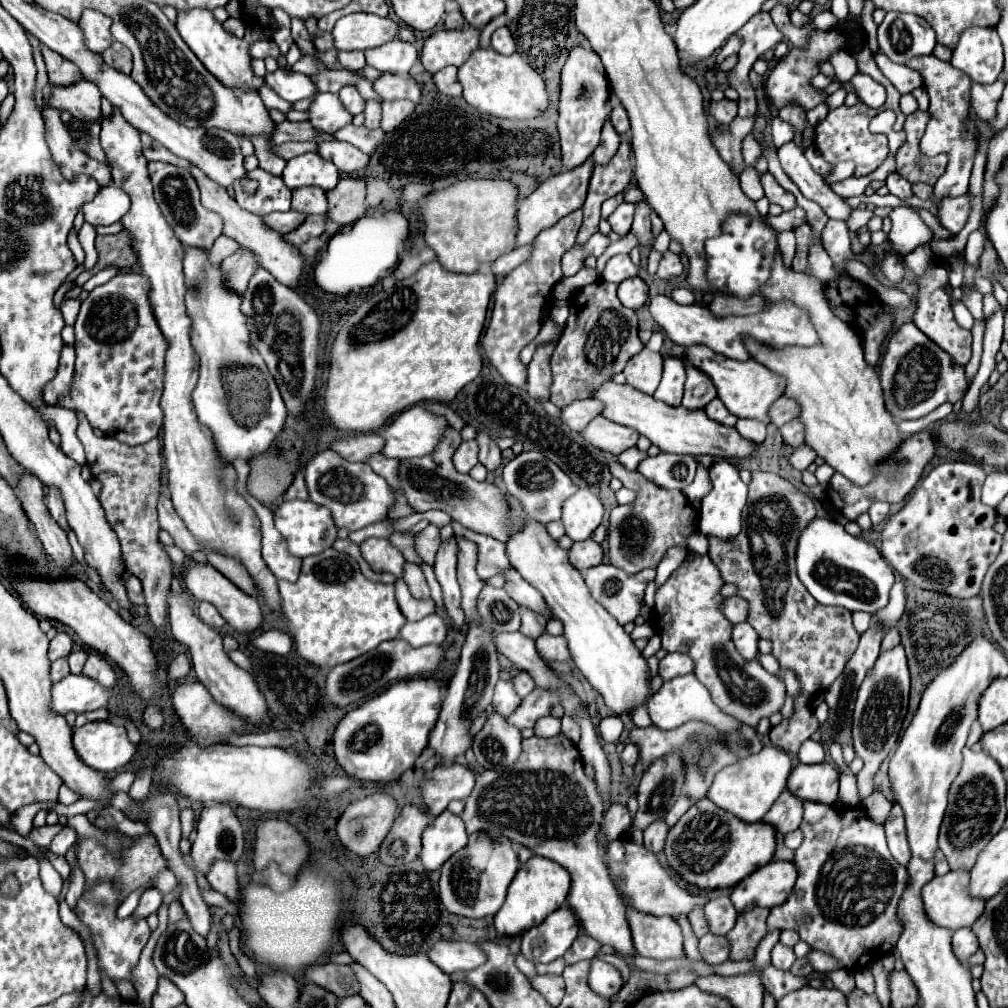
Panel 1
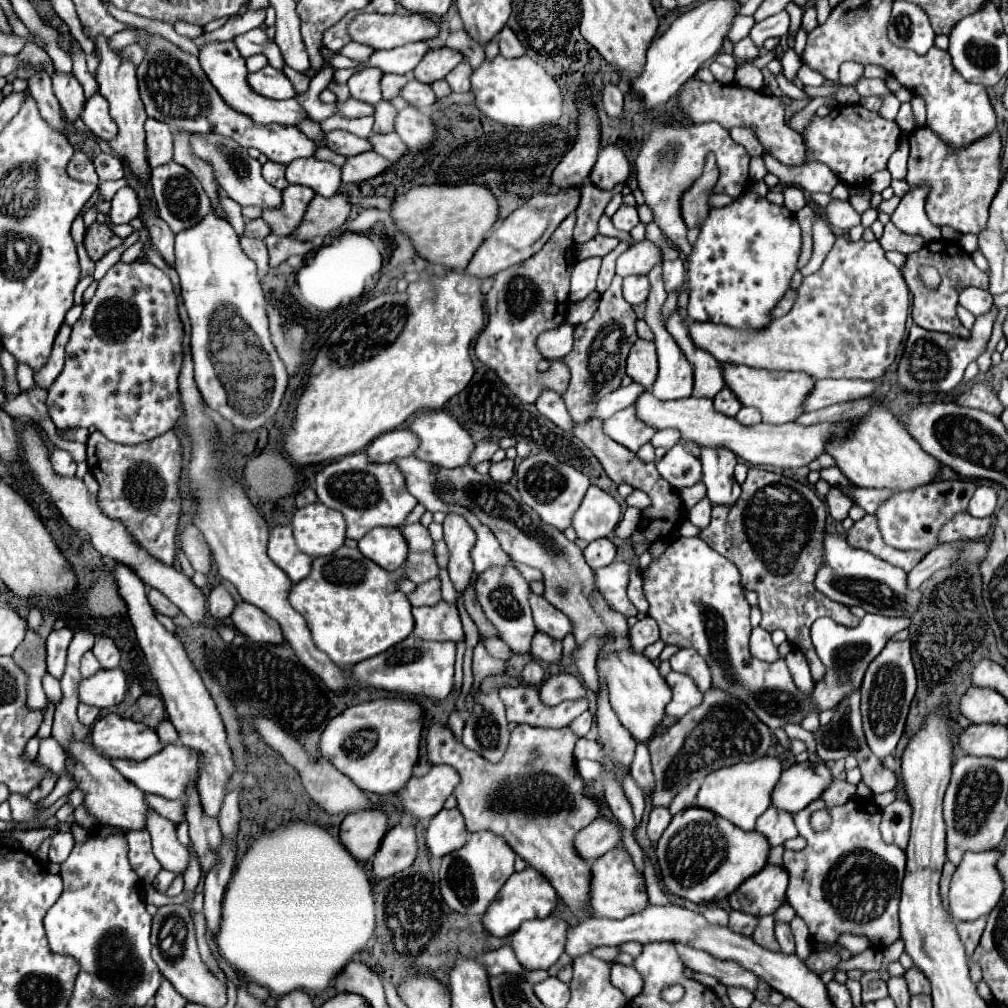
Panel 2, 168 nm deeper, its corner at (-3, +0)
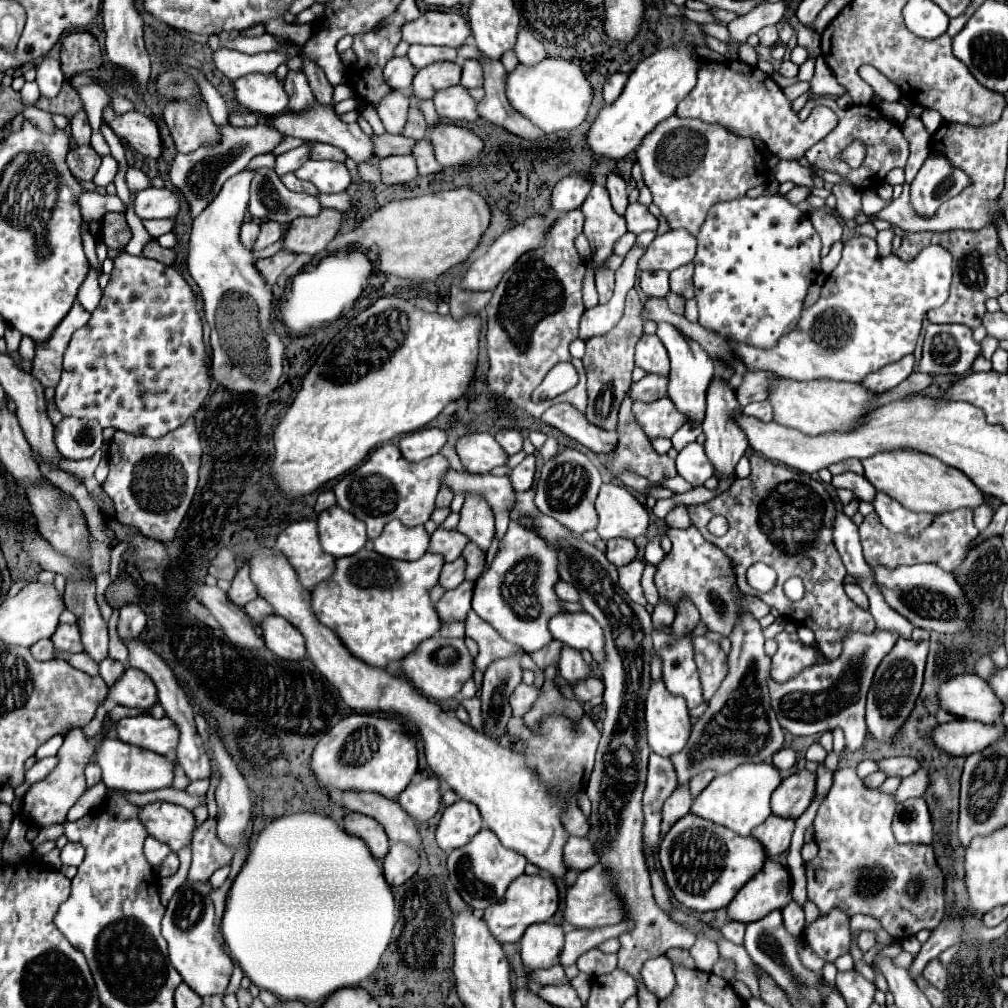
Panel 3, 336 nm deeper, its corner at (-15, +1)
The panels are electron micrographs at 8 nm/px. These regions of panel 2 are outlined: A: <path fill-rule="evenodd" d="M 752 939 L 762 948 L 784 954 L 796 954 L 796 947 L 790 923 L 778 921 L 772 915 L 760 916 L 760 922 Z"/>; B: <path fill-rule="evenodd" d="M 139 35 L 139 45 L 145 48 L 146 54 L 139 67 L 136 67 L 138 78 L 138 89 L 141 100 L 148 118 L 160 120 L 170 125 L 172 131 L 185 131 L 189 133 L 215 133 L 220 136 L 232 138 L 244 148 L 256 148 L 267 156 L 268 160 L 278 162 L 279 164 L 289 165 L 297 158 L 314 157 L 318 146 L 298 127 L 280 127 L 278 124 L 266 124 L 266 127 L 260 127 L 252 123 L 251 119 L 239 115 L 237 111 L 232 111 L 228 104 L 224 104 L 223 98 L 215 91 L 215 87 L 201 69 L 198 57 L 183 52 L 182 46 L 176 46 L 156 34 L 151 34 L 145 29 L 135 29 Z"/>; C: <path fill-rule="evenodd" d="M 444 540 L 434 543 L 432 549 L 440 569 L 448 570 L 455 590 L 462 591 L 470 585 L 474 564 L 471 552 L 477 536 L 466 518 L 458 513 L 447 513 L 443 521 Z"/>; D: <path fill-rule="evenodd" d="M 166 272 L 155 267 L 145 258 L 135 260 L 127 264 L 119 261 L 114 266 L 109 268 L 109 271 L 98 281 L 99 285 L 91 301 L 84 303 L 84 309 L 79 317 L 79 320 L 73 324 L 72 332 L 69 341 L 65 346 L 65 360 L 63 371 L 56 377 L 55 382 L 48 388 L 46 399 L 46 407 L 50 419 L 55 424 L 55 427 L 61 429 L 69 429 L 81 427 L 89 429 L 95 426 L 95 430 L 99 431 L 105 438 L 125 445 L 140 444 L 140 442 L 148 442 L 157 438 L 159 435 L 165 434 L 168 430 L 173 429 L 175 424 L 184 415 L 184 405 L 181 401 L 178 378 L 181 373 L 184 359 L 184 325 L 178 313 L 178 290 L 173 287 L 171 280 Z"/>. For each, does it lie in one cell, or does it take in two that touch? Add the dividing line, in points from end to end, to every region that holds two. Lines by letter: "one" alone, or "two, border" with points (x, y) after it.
A: two, border (774, 919), (773, 933), (781, 950)
B: one
C: two, border (444, 540), (449, 552), (448, 569)
D: one

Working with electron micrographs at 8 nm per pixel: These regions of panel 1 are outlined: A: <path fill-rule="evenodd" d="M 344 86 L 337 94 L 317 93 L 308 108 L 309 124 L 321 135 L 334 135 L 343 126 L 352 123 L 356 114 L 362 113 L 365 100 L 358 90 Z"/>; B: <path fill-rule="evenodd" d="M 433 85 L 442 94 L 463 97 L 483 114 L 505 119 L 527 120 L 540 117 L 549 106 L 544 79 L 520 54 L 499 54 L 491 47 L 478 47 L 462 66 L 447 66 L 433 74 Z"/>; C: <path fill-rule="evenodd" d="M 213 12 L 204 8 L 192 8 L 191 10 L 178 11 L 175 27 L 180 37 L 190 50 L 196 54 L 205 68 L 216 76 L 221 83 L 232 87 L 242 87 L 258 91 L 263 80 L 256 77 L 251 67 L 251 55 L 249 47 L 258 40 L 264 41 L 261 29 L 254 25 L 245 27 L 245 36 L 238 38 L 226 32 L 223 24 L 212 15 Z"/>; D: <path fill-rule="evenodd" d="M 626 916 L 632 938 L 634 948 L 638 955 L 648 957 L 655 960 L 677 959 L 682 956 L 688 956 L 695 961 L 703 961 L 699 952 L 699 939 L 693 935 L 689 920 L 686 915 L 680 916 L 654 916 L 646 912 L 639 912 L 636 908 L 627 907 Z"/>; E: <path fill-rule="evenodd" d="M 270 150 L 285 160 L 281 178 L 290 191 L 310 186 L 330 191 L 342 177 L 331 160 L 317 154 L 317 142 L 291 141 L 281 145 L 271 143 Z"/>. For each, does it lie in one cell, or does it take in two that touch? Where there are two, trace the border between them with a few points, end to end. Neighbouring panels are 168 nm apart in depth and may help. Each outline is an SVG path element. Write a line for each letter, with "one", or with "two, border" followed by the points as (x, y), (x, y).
A: two, border (338, 93), (337, 98), (339, 102), (352, 116)
B: two, border (458, 67), (456, 76), (462, 89), (462, 95)
C: one
D: two, border (675, 917), (681, 927), (682, 948), (685, 955)
E: two, border (316, 153), (307, 151), (285, 161)

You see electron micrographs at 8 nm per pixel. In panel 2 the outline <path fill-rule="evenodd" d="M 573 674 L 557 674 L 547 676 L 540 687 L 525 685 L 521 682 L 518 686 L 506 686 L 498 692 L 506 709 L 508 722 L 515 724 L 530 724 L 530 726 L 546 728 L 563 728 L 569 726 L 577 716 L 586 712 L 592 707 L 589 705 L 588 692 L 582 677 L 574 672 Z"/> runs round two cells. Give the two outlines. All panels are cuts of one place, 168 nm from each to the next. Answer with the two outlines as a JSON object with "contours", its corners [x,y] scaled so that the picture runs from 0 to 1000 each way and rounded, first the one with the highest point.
{"contours":[[[[569,667],[568,669],[553,669],[543,671],[536,680],[537,695],[543,700],[553,700],[557,696],[573,694],[583,690],[581,681],[577,672]]],[[[518,677],[514,681],[502,679],[494,688],[502,703],[504,716],[514,719],[521,717],[533,721],[559,722],[587,701],[587,697],[583,697],[584,690],[543,700],[537,695],[536,682]]]]}

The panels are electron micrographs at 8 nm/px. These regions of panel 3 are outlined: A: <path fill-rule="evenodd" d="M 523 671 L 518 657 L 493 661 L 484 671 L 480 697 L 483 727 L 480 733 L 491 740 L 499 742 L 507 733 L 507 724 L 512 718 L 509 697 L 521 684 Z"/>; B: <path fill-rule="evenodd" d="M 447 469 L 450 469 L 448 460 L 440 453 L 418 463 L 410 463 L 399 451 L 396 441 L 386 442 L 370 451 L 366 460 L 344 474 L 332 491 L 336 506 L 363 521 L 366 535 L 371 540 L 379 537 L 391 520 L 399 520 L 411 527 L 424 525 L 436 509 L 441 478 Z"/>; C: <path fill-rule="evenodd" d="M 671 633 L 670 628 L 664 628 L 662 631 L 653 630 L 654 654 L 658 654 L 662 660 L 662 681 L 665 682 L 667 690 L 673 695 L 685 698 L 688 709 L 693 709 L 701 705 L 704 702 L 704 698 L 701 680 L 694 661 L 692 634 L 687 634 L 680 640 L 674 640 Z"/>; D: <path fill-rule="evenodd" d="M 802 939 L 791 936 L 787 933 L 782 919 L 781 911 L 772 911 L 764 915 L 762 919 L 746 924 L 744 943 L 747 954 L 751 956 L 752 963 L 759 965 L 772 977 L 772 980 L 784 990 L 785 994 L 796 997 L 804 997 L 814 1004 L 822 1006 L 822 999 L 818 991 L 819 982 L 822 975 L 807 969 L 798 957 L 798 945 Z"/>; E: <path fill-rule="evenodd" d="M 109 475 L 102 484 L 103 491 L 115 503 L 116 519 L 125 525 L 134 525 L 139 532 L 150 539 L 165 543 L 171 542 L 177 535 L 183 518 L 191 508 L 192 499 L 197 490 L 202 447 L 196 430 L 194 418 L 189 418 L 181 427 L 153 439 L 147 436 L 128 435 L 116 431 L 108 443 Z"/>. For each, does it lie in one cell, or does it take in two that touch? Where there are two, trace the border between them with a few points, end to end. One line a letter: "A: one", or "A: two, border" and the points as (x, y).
A: one
B: one
C: one
D: one
E: one

